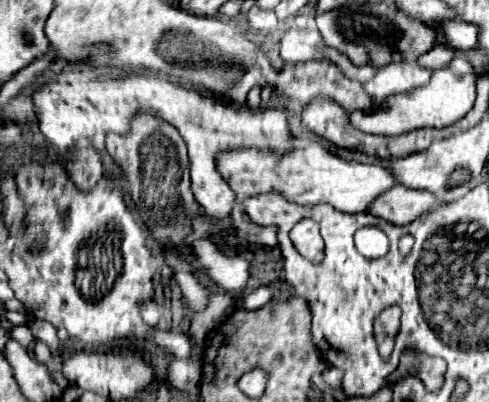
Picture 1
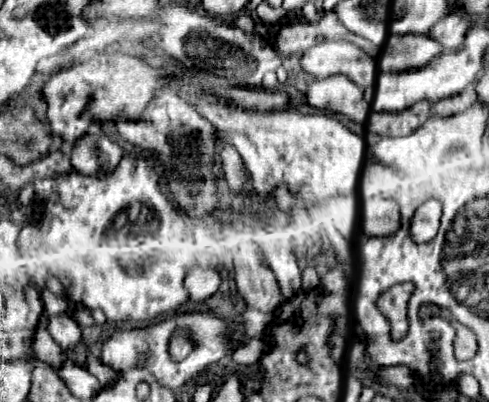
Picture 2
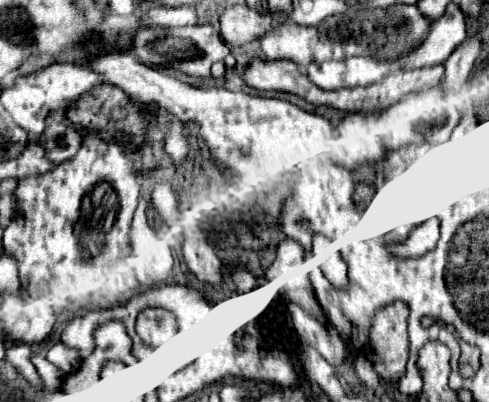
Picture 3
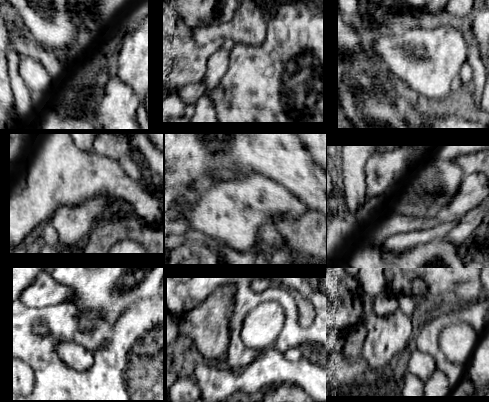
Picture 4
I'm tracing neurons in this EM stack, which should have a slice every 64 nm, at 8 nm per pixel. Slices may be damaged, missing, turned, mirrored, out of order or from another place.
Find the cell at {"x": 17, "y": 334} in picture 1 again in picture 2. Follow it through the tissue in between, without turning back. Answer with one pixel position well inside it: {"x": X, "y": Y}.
{"x": 65, "y": 329}

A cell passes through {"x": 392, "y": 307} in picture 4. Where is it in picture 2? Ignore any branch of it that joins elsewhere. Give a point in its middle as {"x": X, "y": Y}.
{"x": 54, "y": 306}

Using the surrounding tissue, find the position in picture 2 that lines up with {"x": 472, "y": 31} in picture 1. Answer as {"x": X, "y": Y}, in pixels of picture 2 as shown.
{"x": 475, "y": 3}

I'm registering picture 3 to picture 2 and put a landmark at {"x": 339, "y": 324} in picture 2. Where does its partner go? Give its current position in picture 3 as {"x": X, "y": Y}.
{"x": 314, "y": 340}

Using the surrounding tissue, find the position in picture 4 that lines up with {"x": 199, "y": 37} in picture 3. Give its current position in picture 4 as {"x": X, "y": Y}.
{"x": 439, "y": 38}

